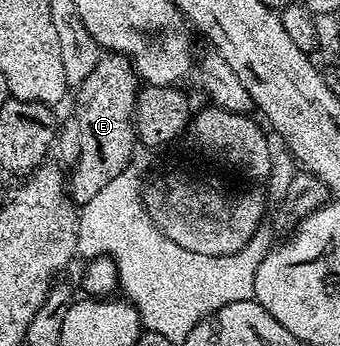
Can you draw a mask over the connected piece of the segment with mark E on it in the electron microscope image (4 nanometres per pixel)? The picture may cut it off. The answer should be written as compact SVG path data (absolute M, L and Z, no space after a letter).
M112 52L102 53L91 76L75 87L75 115L79 120L81 149L67 178L67 189L74 203L89 202L91 196L95 196L95 192L107 184L107 180L115 180L115 176L119 176L119 172L134 161L133 149L139 146L133 120L138 89L139 79L133 63L122 54Z

